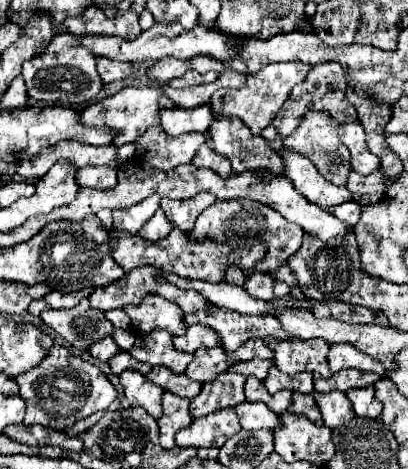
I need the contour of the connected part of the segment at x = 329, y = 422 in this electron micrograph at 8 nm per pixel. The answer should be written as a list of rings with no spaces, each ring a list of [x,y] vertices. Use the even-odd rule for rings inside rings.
[[[332,391],[326,395],[314,393],[314,397],[322,411],[322,419],[324,419],[326,427],[336,429],[336,427],[348,423],[348,419],[354,419],[354,407],[344,393],[340,393],[340,391]]]

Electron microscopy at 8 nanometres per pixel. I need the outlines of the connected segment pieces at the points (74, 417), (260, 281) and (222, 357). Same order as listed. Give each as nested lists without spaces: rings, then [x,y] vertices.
[[[54,345],[44,361],[32,371],[18,375],[16,383],[20,387],[20,397],[26,401],[24,425],[42,425],[52,429],[66,429],[68,425],[96,413],[104,411],[112,401],[118,399],[116,387],[100,371],[100,367],[82,361],[76,355],[70,355],[66,347]]]
[[[256,273],[248,279],[248,283],[244,285],[244,289],[262,301],[272,301],[274,299],[274,279],[270,275],[264,273]]]
[[[216,347],[216,349],[200,349],[194,353],[194,361],[188,365],[188,369],[184,371],[192,381],[212,381],[216,375],[228,371],[230,361],[226,357],[226,353]]]

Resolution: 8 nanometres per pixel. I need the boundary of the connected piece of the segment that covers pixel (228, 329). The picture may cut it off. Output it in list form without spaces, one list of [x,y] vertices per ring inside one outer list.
[[[210,307],[200,309],[194,313],[184,313],[184,325],[206,325],[214,329],[220,337],[220,347],[224,351],[236,351],[240,345],[244,345],[248,339],[254,337],[282,337],[286,339],[284,329],[280,327],[280,321],[272,315],[240,315],[236,311],[224,309],[224,307]]]

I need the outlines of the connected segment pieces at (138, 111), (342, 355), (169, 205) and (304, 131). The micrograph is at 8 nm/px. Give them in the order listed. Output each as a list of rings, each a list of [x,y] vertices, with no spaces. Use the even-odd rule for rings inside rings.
[[[126,87],[118,91],[112,97],[106,97],[98,103],[88,105],[82,111],[82,123],[90,127],[108,127],[118,131],[118,137],[114,139],[114,145],[120,147],[124,143],[132,143],[136,137],[140,137],[148,127],[158,127],[160,125],[160,109],[172,109],[176,107],[168,95],[164,95],[162,89],[158,87]]]
[[[336,343],[332,345],[332,351],[328,353],[328,363],[330,363],[330,371],[336,373],[340,369],[360,369],[360,371],[370,371],[370,373],[378,373],[382,377],[386,377],[386,369],[380,365],[380,361],[370,359],[368,355],[356,351],[356,347],[346,345],[346,343]]]
[[[198,193],[196,197],[192,199],[184,199],[184,201],[172,201],[172,199],[162,199],[160,201],[160,207],[164,209],[164,213],[168,215],[170,223],[174,227],[178,227],[180,231],[188,233],[192,231],[194,227],[194,221],[196,217],[214,203],[214,195],[208,195],[208,193]]]
[[[308,111],[308,115],[304,115],[304,123],[300,123],[300,127],[292,135],[284,137],[282,143],[284,143],[284,147],[308,157],[316,165],[316,169],[322,173],[322,177],[326,177],[328,181],[332,181],[336,185],[346,185],[348,173],[352,169],[348,163],[348,149],[344,147],[344,143],[338,137],[338,127],[340,127],[340,123],[332,115],[328,115],[324,111]],[[336,157],[340,157],[340,163],[334,163]]]

